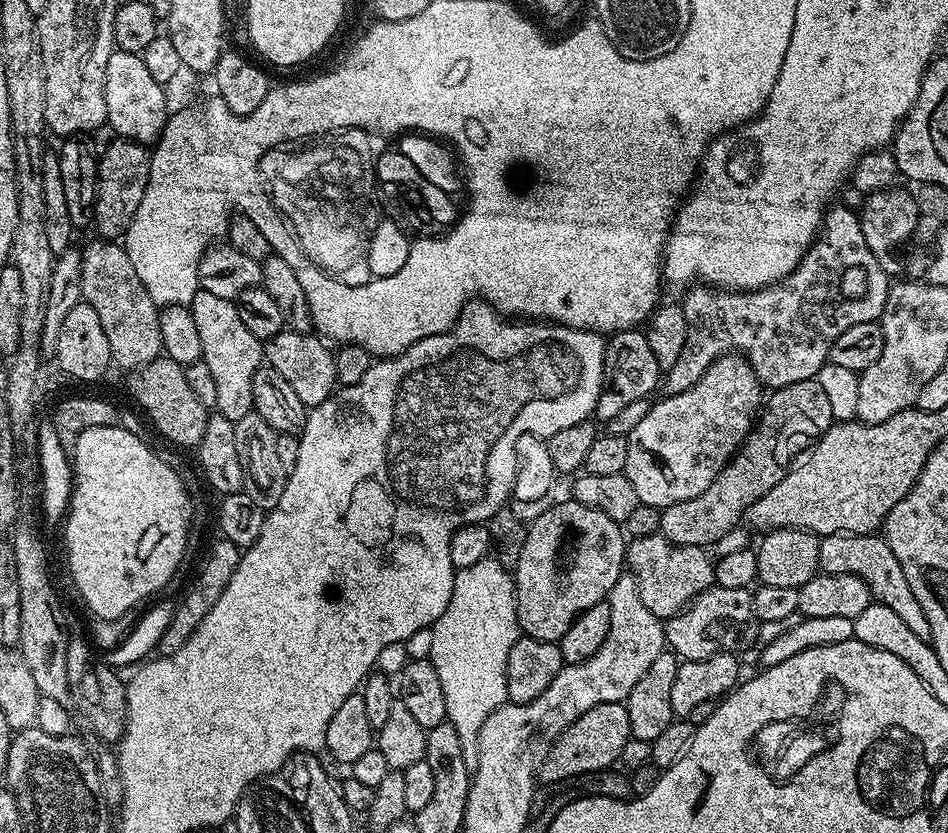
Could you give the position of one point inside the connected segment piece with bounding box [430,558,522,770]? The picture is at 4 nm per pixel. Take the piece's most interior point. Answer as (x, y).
(471, 643)

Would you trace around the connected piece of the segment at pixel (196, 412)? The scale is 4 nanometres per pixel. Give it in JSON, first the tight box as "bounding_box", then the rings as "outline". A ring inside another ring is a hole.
{"bounding_box":[128,355,210,450],"outline":[[[161,355],[154,362],[135,369],[128,380],[128,388],[140,408],[148,411],[148,420],[168,440],[188,450],[195,449],[200,443],[202,433],[206,431],[206,422],[210,412],[198,402],[190,382],[186,382],[185,365],[174,362],[168,356]]]}

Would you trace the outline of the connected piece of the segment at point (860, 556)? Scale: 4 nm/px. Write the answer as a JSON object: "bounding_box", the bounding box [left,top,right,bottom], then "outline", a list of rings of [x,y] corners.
{"bounding_box":[818,534,931,641],"outline":[[[830,534],[820,537],[818,546],[818,562],[820,563],[820,572],[829,572],[830,574],[854,574],[870,586],[870,594],[873,601],[882,606],[890,606],[918,638],[931,641],[930,622],[926,622],[926,614],[922,614],[922,605],[918,598],[910,591],[910,582],[906,582],[906,574],[902,570],[902,565],[898,563],[898,558],[894,558],[894,550],[884,541],[883,535],[869,534]]]}

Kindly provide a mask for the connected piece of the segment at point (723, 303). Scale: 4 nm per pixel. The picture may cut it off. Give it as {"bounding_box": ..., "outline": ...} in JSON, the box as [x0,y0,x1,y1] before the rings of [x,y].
{"bounding_box":[663,207,890,396],"outline":[[[829,207],[820,235],[801,258],[799,266],[785,280],[779,280],[776,284],[753,292],[713,290],[708,286],[692,286],[683,293],[686,346],[683,347],[678,362],[674,362],[674,366],[667,369],[663,377],[664,396],[682,394],[682,390],[690,390],[690,386],[694,386],[694,382],[698,382],[698,378],[706,374],[706,370],[715,360],[729,354],[743,356],[759,378],[761,385],[768,390],[785,388],[794,382],[811,380],[819,374],[821,366],[828,363],[830,346],[834,346],[838,334],[846,334],[850,326],[858,326],[862,322],[879,321],[886,306],[890,277],[882,270],[882,266],[878,266],[878,258],[874,258],[870,246],[866,246],[859,215],[848,208],[836,207]]]}

